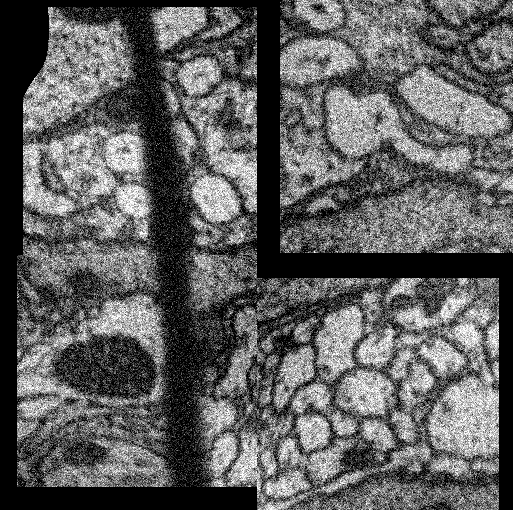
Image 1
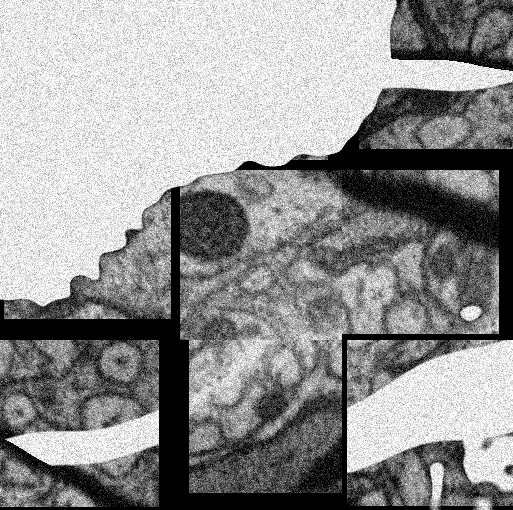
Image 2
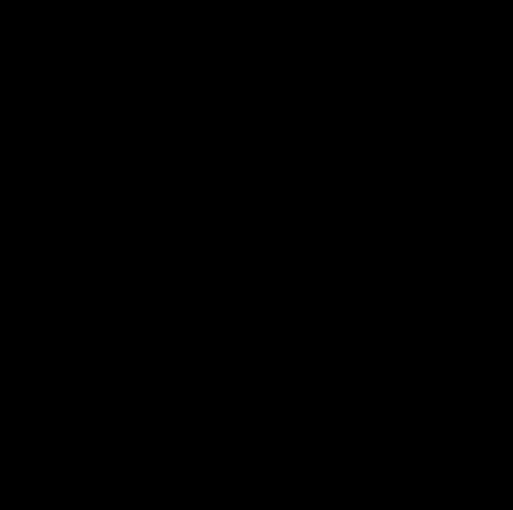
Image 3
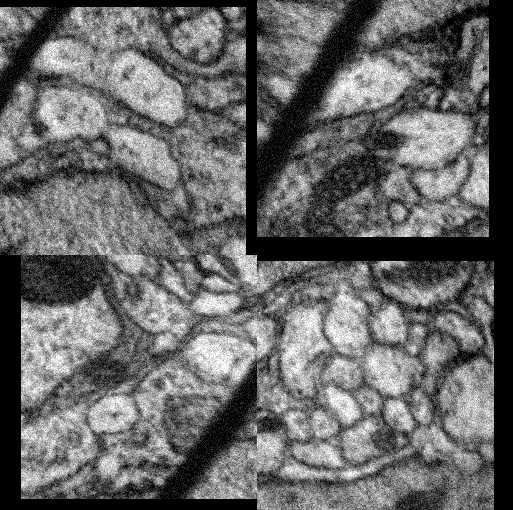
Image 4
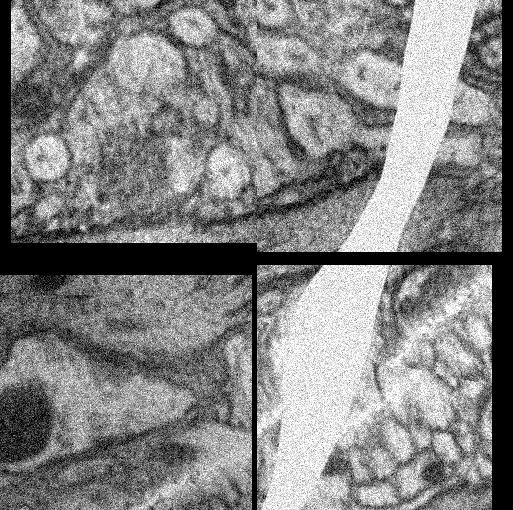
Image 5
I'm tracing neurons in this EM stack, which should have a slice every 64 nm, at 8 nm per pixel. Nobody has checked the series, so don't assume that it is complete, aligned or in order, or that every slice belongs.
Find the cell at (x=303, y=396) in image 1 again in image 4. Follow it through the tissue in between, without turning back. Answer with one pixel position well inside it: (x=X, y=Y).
(x=347, y=373)

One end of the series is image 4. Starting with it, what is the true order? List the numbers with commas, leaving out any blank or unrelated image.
4, 5, 1, 2

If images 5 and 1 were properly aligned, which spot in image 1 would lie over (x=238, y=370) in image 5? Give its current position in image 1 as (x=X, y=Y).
(x=244, y=340)

